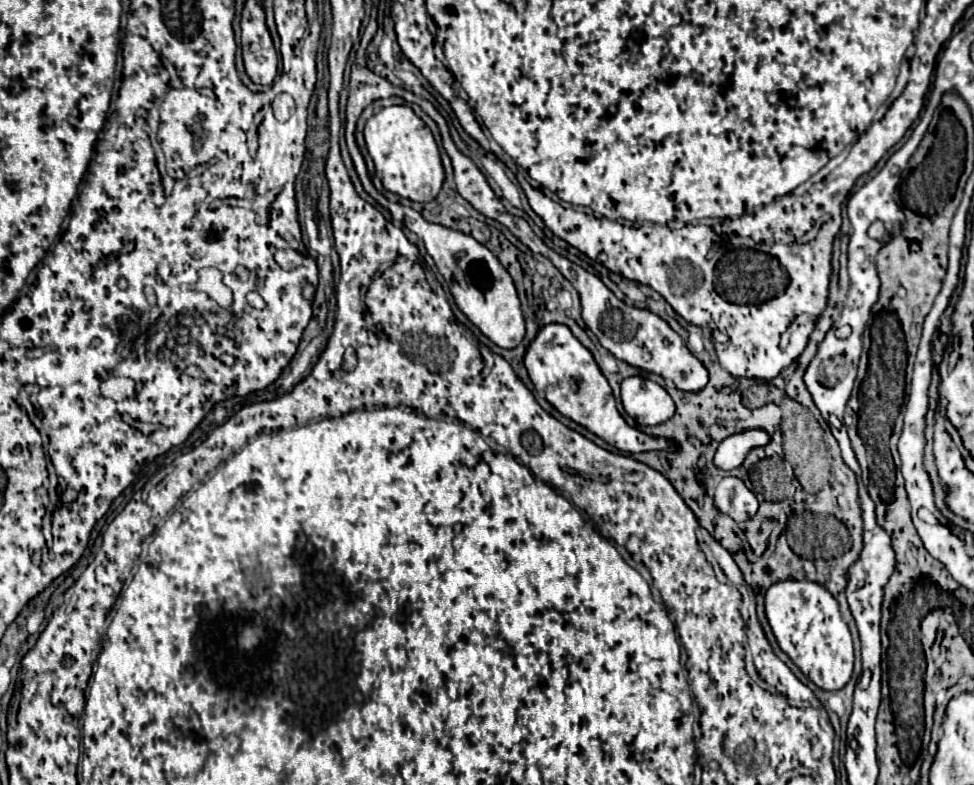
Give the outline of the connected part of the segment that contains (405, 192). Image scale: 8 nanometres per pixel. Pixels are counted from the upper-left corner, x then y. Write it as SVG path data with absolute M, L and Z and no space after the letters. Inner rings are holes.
M385 107L373 115L365 125L365 141L369 155L375 161L377 177L383 187L403 199L415 203L433 201L443 185L445 171L439 157L437 143L429 127L411 111L411 107Z

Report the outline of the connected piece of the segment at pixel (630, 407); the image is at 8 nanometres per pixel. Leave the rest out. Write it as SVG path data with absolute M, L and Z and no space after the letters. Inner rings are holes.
M627 377L621 383L621 403L639 427L661 425L675 413L671 395L657 383L643 377Z

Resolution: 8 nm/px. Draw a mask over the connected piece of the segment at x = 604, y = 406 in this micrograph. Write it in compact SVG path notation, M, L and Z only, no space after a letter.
M551 323L545 325L525 353L525 367L537 391L545 393L545 399L565 417L583 425L609 445L625 453L643 453L643 451L671 451L671 441L662 437L649 437L639 429L627 425L615 405L613 391L597 367L589 349L585 349L569 331L569 327Z

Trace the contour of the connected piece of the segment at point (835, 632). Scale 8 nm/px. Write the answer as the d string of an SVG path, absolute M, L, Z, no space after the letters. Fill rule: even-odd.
M805 579L777 581L765 593L765 613L781 651L789 655L789 659L803 671L803 675L809 681L813 681L817 687L825 691L839 691L849 683L853 675L853 661L855 661L853 639L847 623L841 617L839 601L829 593L829 589L825 589L825 585L817 581L805 581Z

